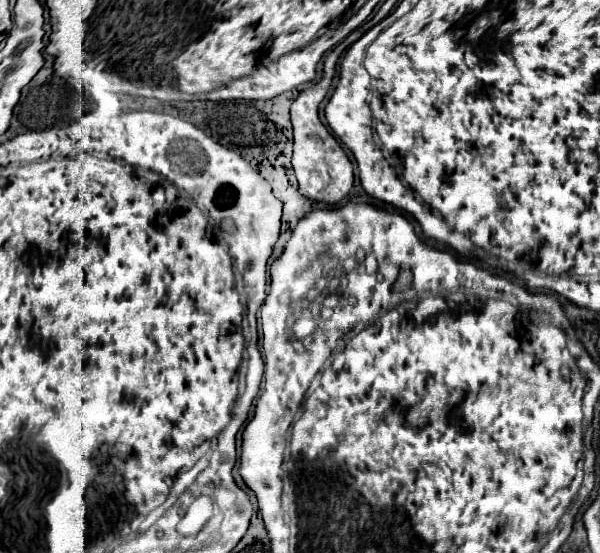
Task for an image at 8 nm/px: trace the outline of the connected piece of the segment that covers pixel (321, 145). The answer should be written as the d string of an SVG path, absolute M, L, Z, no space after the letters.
M346 38L344 42L340 42L324 60L324 74L322 78L312 84L310 88L302 90L298 94L298 98L292 102L292 126L294 126L294 156L292 156L292 168L296 170L296 178L300 184L300 194L316 200L316 202L326 202L326 204L336 204L340 202L352 188L354 184L354 168L352 162L348 158L348 154L344 152L344 148L336 142L336 138L326 130L326 126L320 122L318 118L318 106L320 102L326 98L330 86L332 86L332 78L336 74L336 64L340 60L340 56L344 54L344 50L348 48L350 38Z

